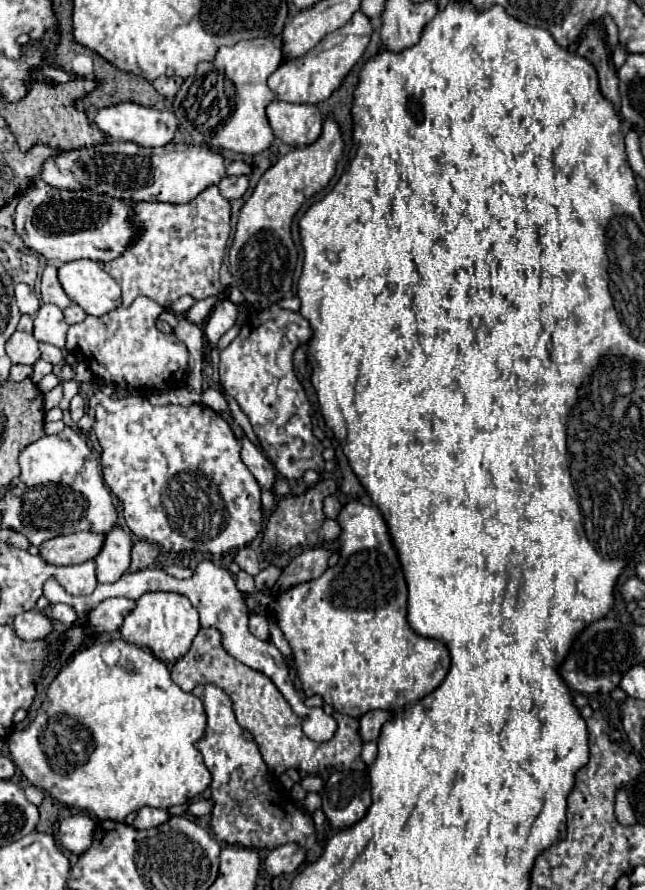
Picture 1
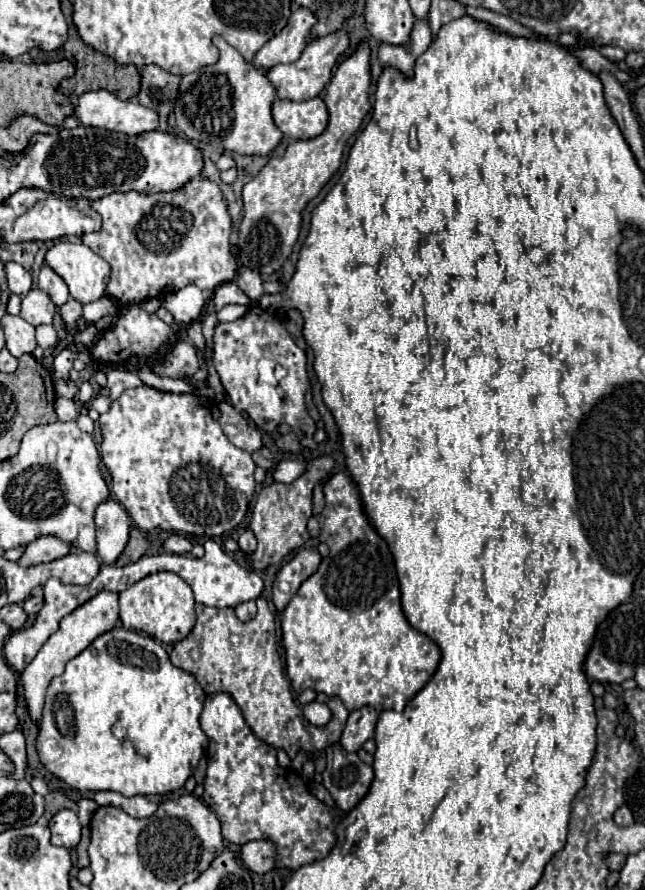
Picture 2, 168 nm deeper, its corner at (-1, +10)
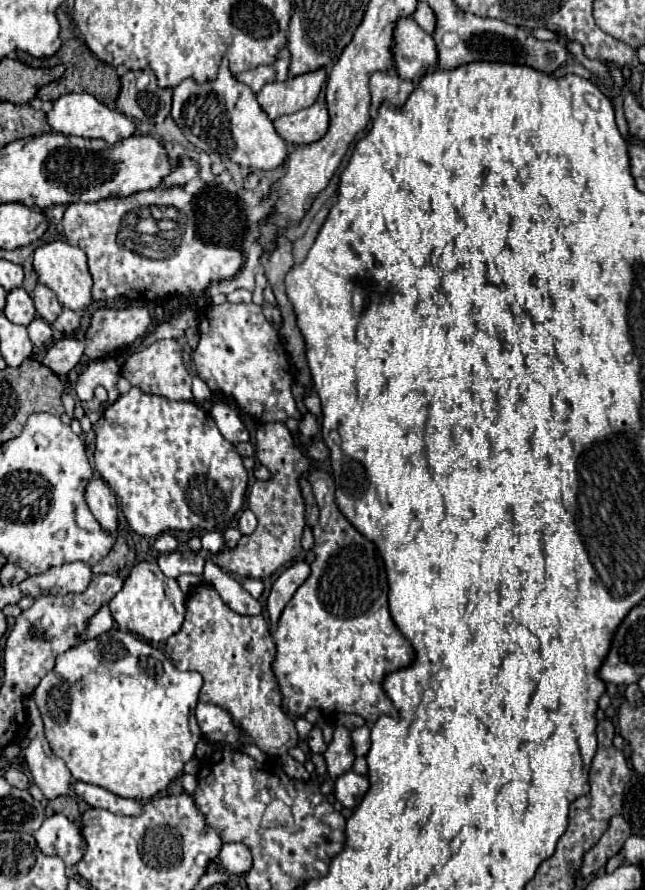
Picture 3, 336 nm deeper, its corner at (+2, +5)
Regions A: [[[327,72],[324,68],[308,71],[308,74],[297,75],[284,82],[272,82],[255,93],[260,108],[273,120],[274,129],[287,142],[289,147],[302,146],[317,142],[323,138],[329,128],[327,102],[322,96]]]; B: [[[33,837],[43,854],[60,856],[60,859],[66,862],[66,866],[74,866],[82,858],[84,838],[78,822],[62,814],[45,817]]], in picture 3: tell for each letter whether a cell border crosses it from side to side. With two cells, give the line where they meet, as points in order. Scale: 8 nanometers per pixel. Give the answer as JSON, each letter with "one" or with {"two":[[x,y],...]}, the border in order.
{"A":{"two":[[321,97],[307,107],[291,113],[283,113],[273,120]]},"B":"one"}

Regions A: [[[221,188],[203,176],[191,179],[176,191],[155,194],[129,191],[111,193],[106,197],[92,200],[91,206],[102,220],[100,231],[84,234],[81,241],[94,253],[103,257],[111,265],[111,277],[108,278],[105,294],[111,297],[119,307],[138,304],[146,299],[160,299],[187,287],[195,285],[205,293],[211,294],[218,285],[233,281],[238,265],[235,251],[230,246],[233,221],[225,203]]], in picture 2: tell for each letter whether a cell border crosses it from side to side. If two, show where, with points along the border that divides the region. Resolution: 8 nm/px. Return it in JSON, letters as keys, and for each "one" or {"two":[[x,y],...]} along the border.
{"A":"one"}

